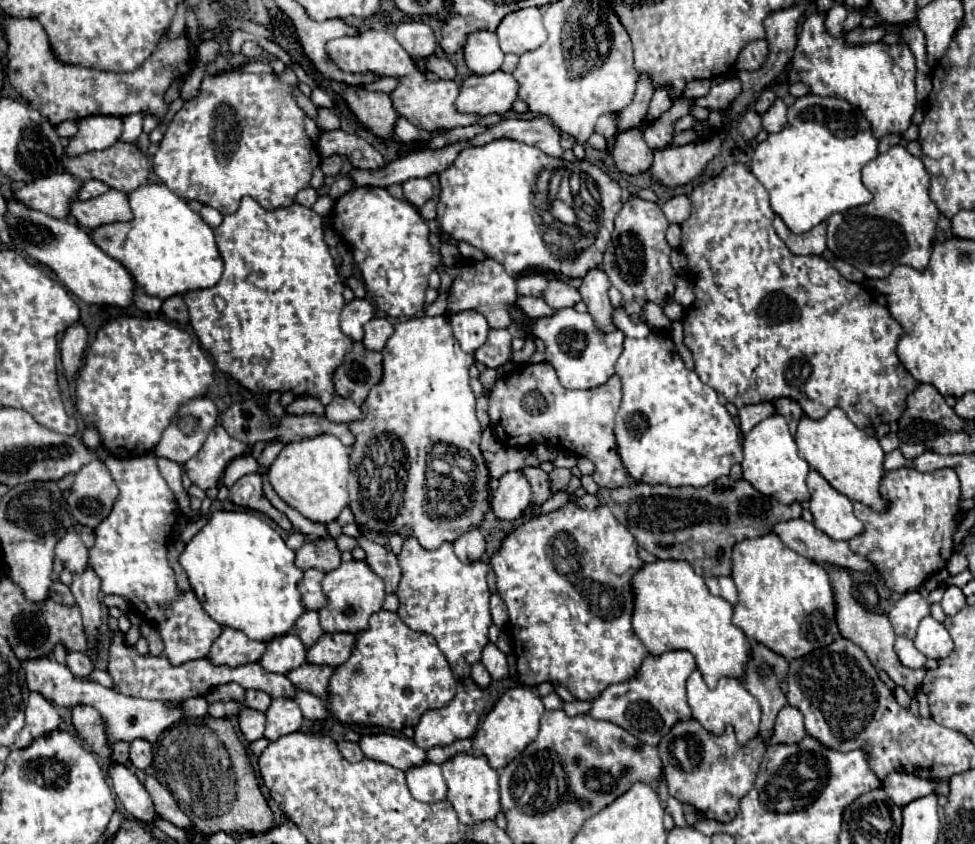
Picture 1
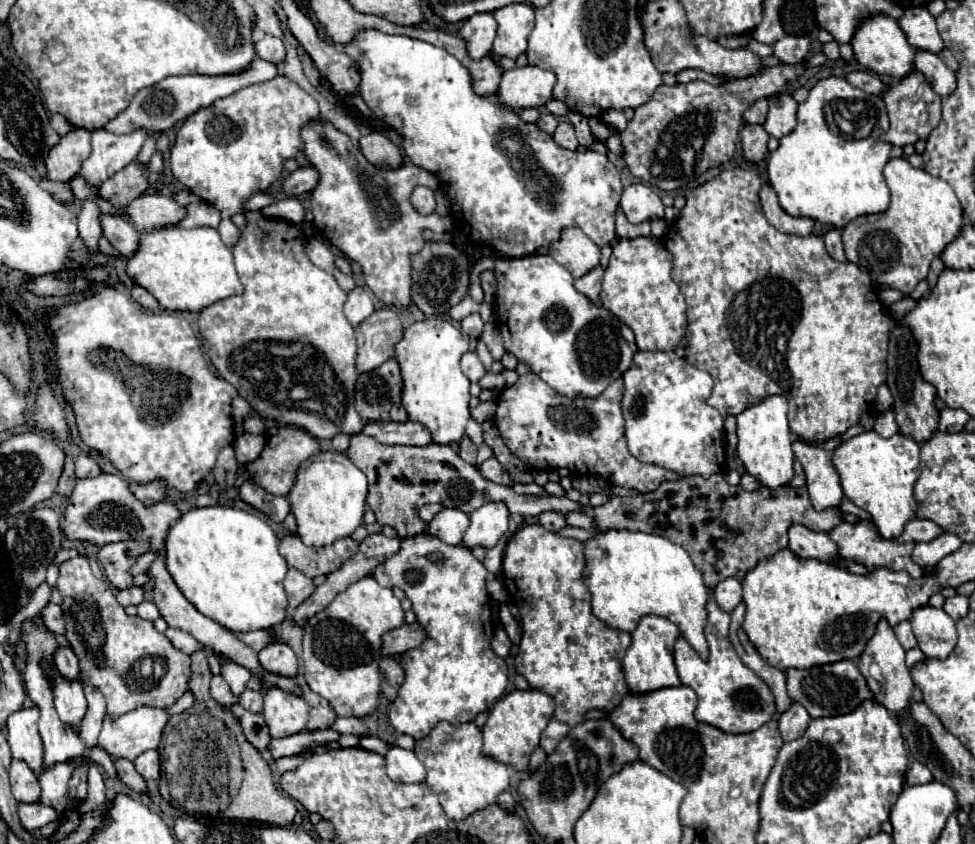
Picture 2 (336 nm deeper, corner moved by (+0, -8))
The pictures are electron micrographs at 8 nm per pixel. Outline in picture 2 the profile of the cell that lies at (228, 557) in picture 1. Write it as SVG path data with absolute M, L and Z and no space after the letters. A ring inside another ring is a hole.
M193 507L185 511L167 531L165 539L165 563L179 591L195 605L199 613L217 621L229 631L257 631L283 623L287 615L287 597L283 591L283 579L287 563L279 555L279 539L273 529L251 515L233 507Z

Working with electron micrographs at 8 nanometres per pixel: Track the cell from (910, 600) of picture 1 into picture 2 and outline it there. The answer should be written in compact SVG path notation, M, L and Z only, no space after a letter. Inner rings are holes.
M901 621L899 625L893 627L893 631L895 631L895 635L897 635L897 639L899 639L899 643L901 643L901 647L905 651L917 647L917 639L915 639L915 635L911 631L911 623L909 621Z

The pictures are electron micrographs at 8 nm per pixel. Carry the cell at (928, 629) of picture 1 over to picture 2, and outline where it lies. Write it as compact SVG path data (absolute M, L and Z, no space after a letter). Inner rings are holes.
M931 605L915 609L911 615L911 627L919 649L927 657L945 659L957 645L955 621L943 609Z

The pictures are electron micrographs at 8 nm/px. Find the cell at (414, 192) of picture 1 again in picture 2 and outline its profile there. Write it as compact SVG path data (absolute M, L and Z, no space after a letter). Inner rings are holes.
M415 187L411 195L413 207L419 211L419 215L431 215L435 211L435 195L429 187Z

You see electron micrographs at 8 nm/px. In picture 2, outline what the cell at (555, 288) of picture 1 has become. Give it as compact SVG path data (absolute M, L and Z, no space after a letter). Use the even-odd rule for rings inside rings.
M597 265L589 273L585 273L583 277L575 279L575 287L583 295L589 295L589 299L597 301L599 299L599 291L601 291L601 281L603 281L603 267Z

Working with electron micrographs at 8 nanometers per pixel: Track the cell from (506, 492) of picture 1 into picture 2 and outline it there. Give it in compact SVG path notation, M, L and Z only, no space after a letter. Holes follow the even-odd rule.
M487 503L471 513L471 525L461 541L463 547L491 549L507 531L509 511L505 503Z

